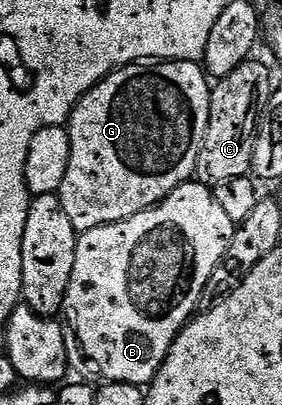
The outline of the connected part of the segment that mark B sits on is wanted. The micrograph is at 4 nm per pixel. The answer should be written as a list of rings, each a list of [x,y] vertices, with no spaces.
[[[197,180],[184,182],[178,186],[168,198],[164,198],[157,206],[150,206],[148,210],[143,210],[135,214],[132,218],[126,218],[120,222],[114,222],[108,226],[98,226],[92,230],[84,230],[78,235],[77,256],[73,260],[73,272],[69,280],[67,295],[63,301],[61,311],[62,317],[67,317],[65,321],[65,330],[72,339],[76,338],[79,342],[68,340],[65,344],[65,352],[68,356],[68,364],[72,371],[75,370],[80,379],[90,380],[95,384],[106,384],[108,382],[124,382],[133,384],[140,388],[146,388],[151,385],[151,381],[159,375],[161,364],[173,344],[173,340],[183,330],[183,327],[191,321],[193,315],[200,309],[199,301],[203,298],[203,293],[207,290],[207,285],[211,282],[211,277],[215,274],[215,269],[222,264],[223,258],[228,257],[231,249],[231,241],[235,235],[236,223],[225,216],[221,209],[221,204],[217,204],[214,193],[208,187],[202,186]]]

